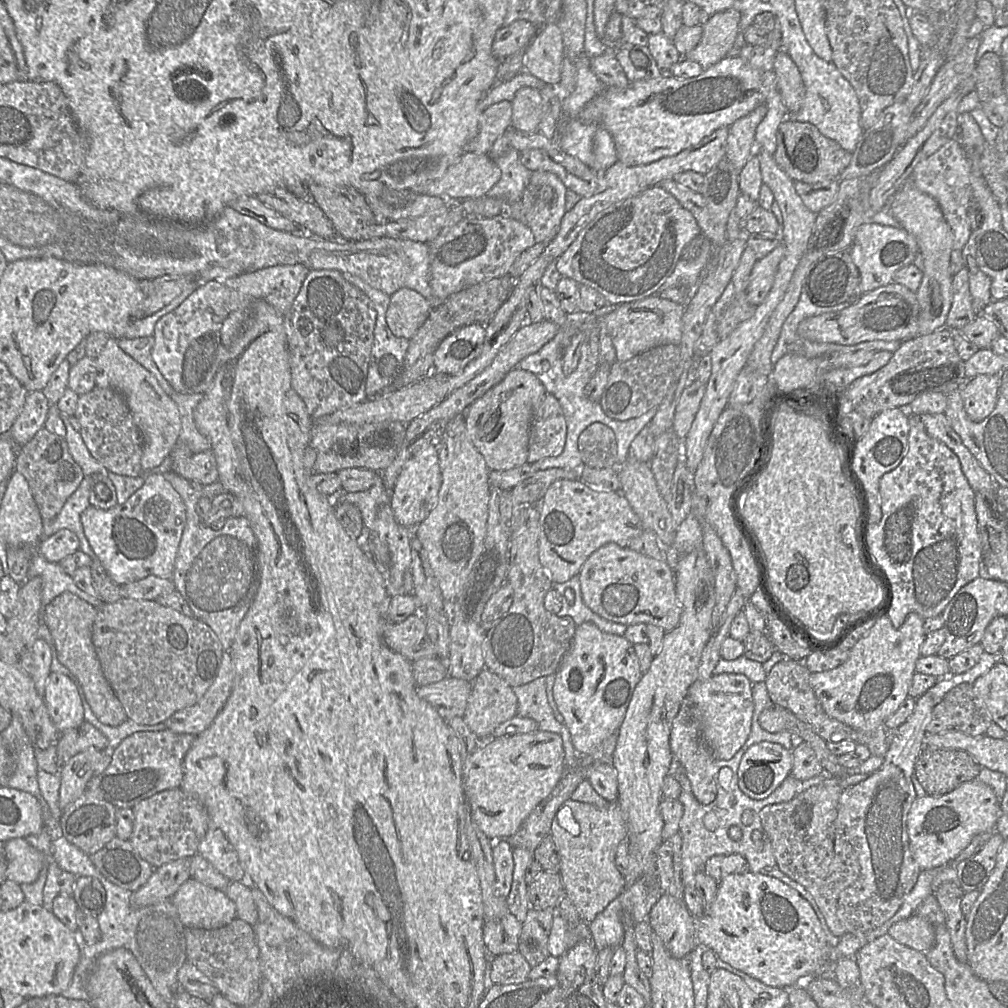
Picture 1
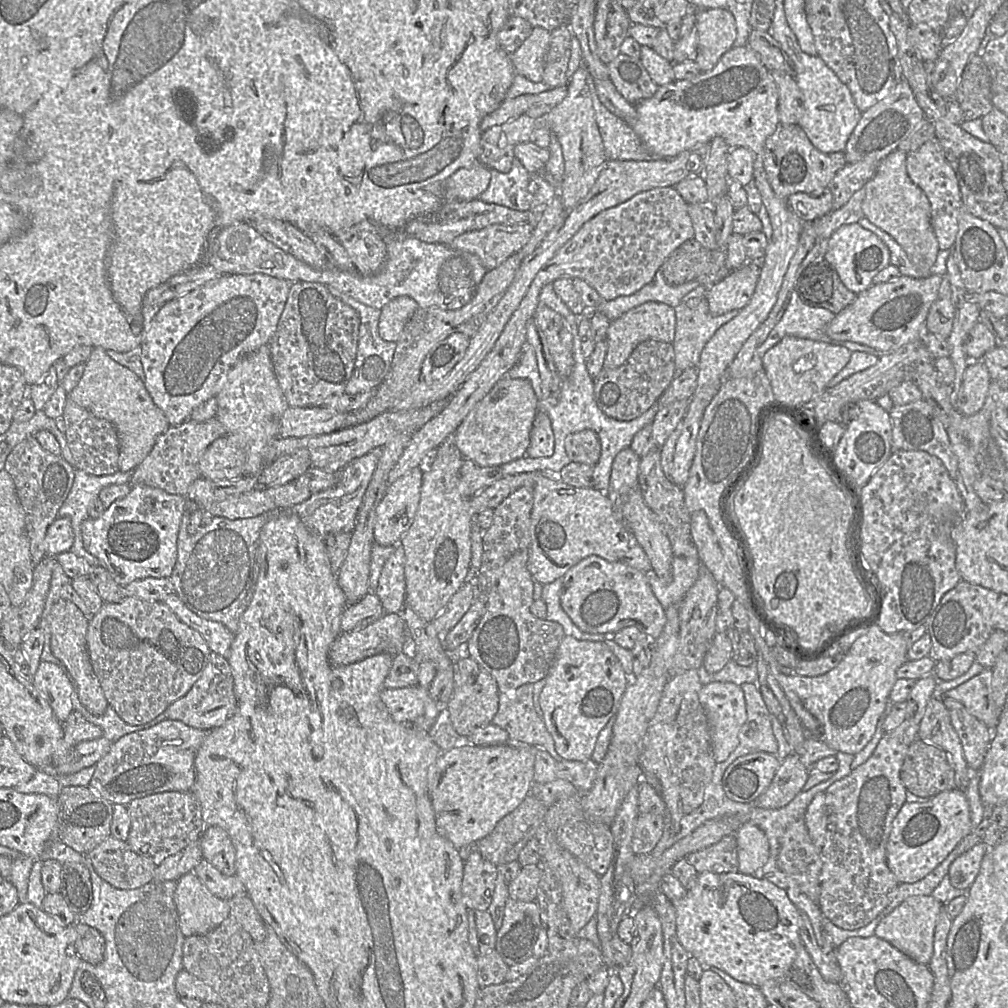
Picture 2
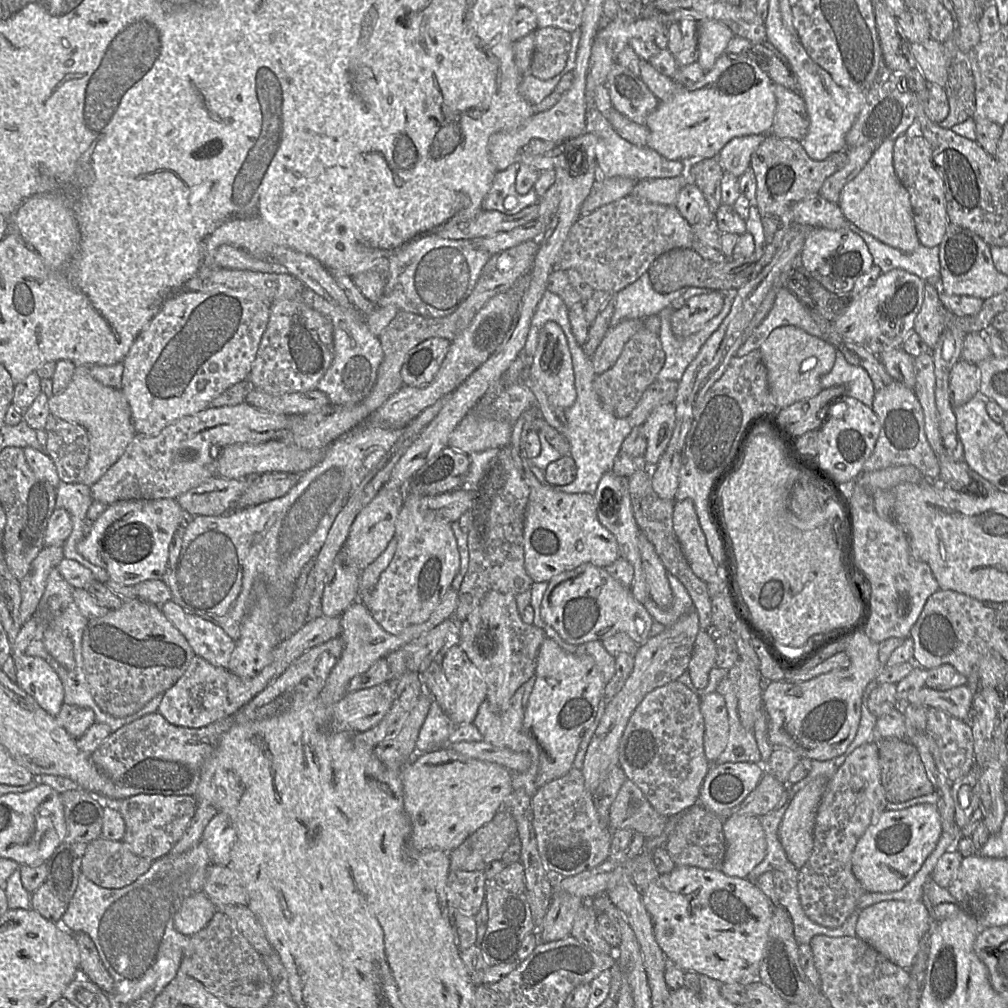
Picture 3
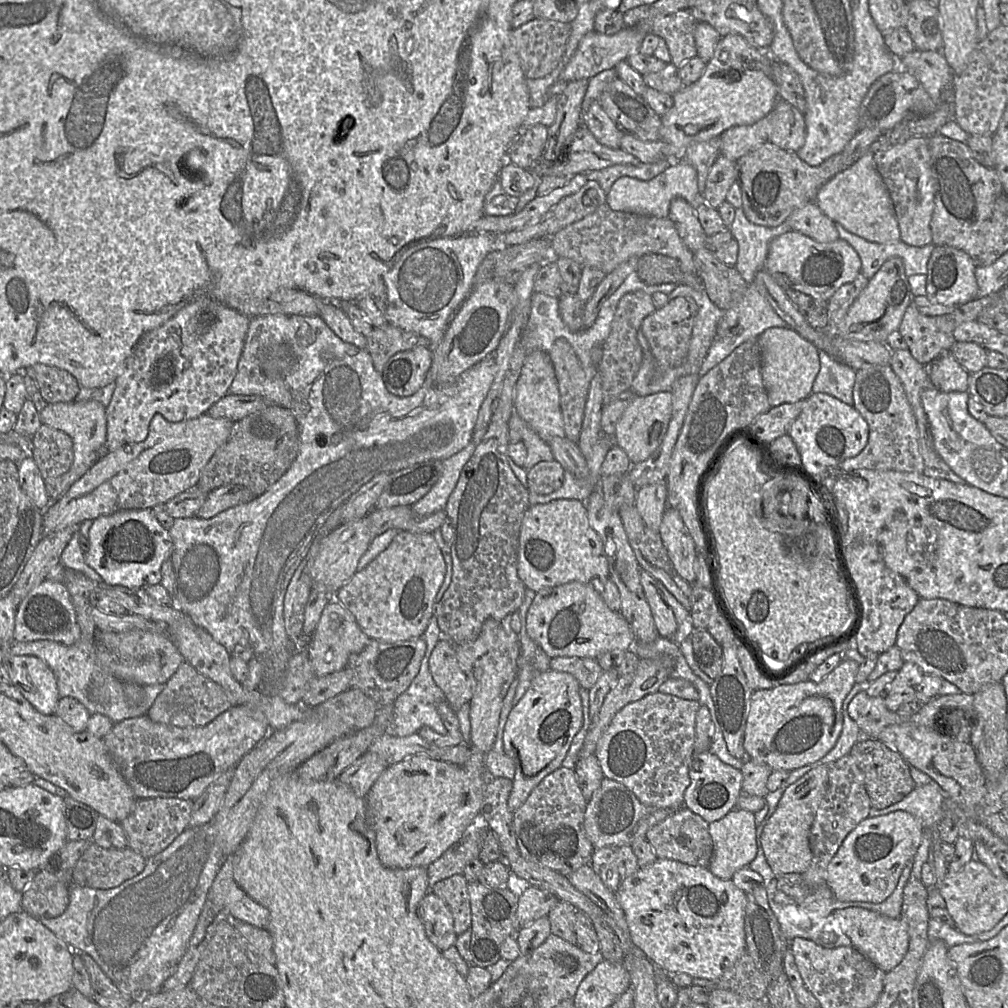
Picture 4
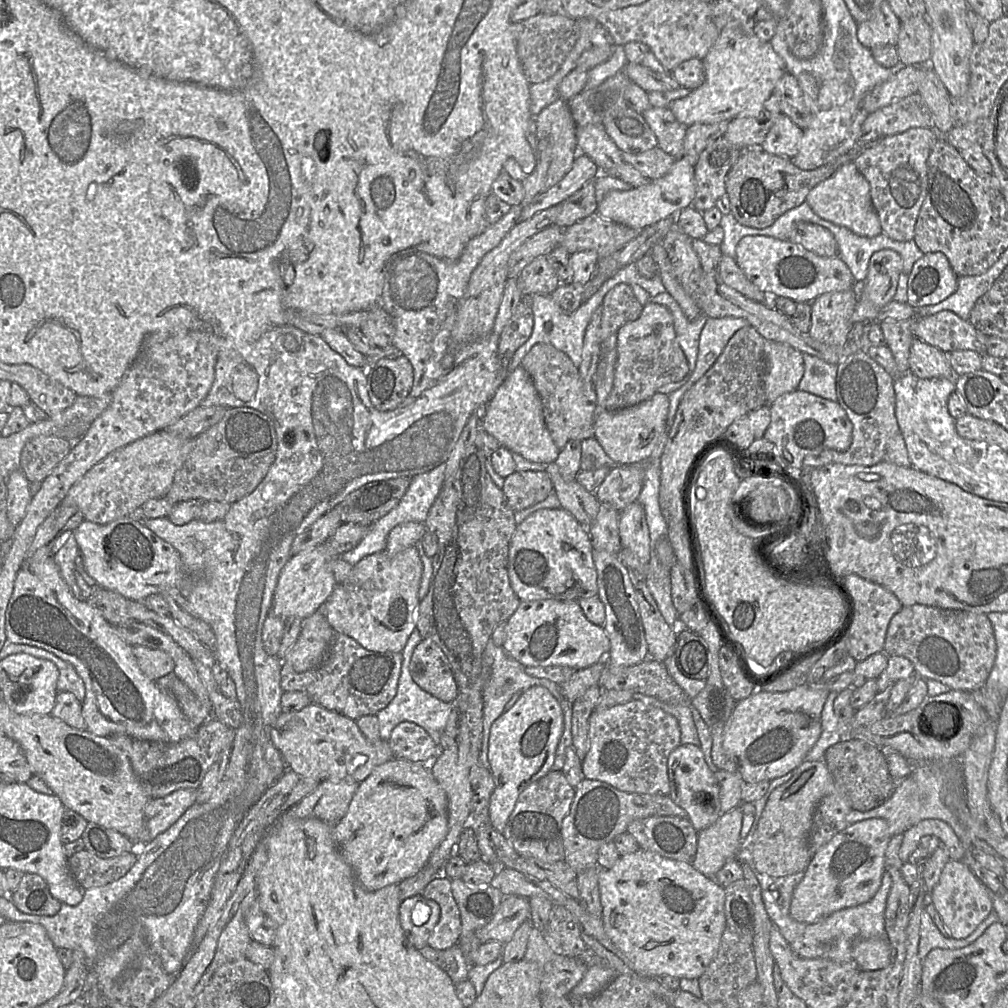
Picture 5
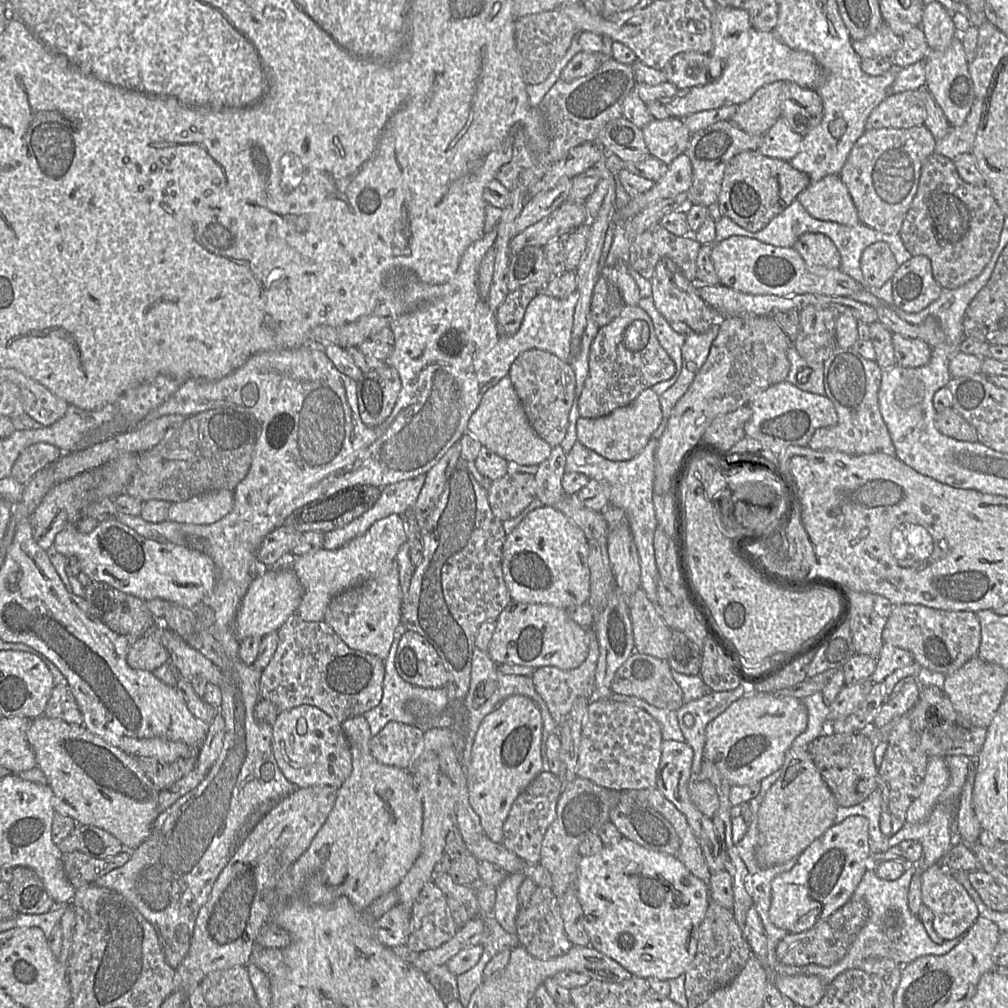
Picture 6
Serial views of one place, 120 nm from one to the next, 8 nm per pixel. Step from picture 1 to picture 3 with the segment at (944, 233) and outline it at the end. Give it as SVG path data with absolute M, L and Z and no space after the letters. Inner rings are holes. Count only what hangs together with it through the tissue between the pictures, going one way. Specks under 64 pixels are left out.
M893 141L878 146L861 172L845 185L838 205L844 217L859 229L889 246L910 253L921 244L916 232L909 193L894 169L893 153Z

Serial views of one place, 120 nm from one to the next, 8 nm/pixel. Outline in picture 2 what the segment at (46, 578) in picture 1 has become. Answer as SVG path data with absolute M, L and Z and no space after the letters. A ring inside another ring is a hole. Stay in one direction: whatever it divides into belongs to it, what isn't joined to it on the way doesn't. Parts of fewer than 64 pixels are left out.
M56 562L51 575L50 588L46 597L44 609L41 615L38 628L43 631L44 648L41 653L41 660L58 665L63 670L63 664L52 653L50 648L51 633L48 624L48 616L52 606L61 599L74 603L85 616L89 616L89 611L72 587L72 580L64 573L61 565Z

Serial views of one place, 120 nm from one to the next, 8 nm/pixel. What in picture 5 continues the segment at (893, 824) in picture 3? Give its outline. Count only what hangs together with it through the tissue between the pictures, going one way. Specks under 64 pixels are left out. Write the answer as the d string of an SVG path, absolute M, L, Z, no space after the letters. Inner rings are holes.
M871 818L850 824L835 834L815 852L803 871L803 878L795 887L789 906L790 916L802 923L815 923L831 913L870 901L880 888L885 863L885 852L892 835L886 820Z

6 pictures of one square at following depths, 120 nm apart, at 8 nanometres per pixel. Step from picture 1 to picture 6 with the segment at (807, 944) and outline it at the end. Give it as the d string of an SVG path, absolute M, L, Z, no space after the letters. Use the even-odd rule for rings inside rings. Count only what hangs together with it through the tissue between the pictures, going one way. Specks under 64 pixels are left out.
M623 837L615 844L605 845L601 851L594 855L582 856L578 865L575 885L577 897L582 907L583 926L589 936L590 946L618 962L633 976L670 980L684 974L696 953L696 929L706 914L710 894L708 884L694 876L676 856L647 849Z

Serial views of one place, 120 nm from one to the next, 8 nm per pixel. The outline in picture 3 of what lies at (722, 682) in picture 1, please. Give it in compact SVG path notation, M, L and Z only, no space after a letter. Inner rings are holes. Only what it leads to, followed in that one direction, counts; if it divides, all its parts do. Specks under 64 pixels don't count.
M714 691L701 697L704 720L704 753L710 762L716 762L725 750L729 734L729 716L725 698Z

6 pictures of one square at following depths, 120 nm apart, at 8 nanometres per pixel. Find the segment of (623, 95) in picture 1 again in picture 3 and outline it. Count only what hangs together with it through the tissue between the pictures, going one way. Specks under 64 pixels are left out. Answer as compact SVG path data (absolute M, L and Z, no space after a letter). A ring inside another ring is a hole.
M742 37L731 39L714 66L696 83L679 86L667 100L659 101L658 107L646 119L649 130L647 146L669 160L694 161L718 157L721 149L734 137L768 134L771 131L776 97L773 83L767 74L770 59L762 45L756 45Z

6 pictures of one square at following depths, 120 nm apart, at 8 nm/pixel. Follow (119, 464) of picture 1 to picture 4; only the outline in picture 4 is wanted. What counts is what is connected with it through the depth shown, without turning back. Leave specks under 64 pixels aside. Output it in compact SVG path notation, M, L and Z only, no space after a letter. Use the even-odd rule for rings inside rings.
M42 424L31 438L31 457L44 479L57 478L72 466L74 447L63 431Z

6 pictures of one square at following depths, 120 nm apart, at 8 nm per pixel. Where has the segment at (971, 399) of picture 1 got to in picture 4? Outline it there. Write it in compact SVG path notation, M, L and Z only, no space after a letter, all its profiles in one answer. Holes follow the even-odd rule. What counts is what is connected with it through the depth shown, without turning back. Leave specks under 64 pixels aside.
M949 352L927 365L930 385L942 392L967 392L970 373Z

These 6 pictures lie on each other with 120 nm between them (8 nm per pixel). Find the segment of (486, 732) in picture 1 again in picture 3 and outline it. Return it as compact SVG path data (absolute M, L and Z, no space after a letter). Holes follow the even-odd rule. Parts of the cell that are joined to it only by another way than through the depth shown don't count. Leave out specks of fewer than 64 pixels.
M458 645L447 650L441 667L453 694L450 719L455 725L472 724L487 695L481 672Z

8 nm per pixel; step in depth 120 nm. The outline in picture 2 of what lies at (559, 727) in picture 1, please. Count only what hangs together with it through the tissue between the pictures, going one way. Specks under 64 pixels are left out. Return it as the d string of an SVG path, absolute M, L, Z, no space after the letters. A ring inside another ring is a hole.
M533 683L500 694L499 708L491 723L505 729L509 740L519 741L558 757L554 741L539 708L534 704Z

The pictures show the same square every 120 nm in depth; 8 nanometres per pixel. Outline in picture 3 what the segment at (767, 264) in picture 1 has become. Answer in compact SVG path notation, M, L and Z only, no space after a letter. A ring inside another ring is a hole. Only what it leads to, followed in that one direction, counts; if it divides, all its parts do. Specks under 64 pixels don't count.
M719 291L696 295L675 310L670 318L671 330L677 339L684 339L699 331L717 316L725 303L726 294Z

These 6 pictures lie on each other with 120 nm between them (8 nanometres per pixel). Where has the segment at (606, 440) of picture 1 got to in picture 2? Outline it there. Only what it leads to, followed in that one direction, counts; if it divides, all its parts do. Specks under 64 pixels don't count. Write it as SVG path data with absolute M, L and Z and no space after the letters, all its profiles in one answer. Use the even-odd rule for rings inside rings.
M586 429L576 436L568 436L565 450L571 461L594 466L601 456L600 433Z

